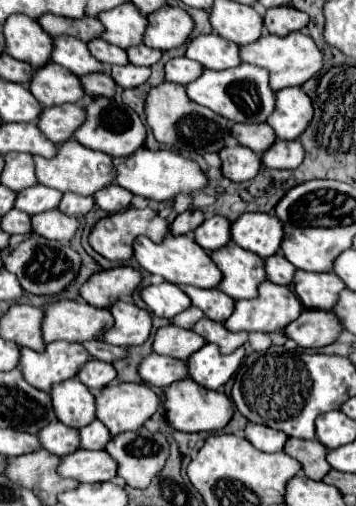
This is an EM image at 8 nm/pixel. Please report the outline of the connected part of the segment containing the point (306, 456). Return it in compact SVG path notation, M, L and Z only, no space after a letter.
M289 439L283 451L293 459L297 459L303 465L303 473L313 481L321 481L331 469L331 465L325 461L325 455L329 449L321 445L317 439L311 439L311 441Z

